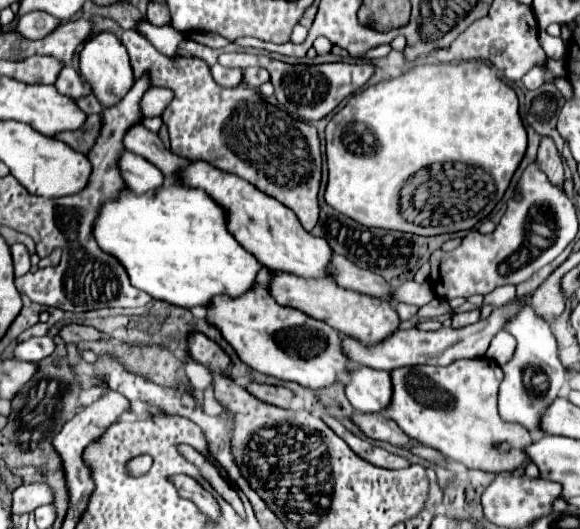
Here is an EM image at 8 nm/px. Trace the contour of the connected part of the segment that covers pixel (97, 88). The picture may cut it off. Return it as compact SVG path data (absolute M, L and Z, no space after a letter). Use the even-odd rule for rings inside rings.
M100 32L100 34L92 36L90 40L86 40L86 44L80 52L80 70L82 70L84 80L90 86L92 94L98 98L98 102L104 108L110 108L110 106L118 104L118 100L122 100L122 96L126 96L126 92L136 82L128 50L124 48L124 44L112 32Z

